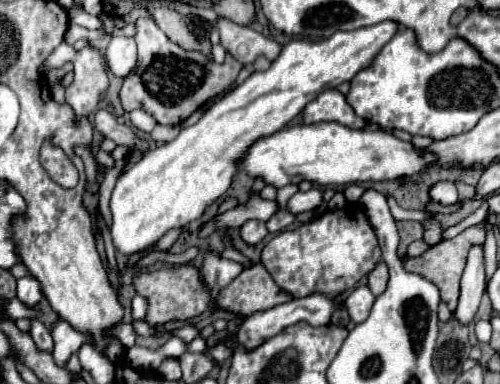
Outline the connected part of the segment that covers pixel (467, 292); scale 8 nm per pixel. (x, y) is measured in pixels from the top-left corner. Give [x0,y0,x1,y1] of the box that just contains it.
[454,245,484,325]

